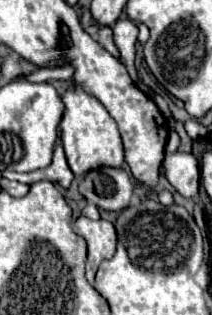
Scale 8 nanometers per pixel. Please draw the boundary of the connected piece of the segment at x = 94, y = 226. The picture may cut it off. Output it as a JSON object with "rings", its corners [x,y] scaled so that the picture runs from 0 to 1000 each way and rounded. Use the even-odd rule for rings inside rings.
{"rings":[[[373,689],[344,708],[344,733],[363,746],[382,746],[410,778],[420,778],[420,816],[410,816],[410,892],[439,898],[448,892],[448,867],[476,829],[533,816],[542,803],[542,778],[552,778],[552,740],[542,721],[495,702],[495,695],[458,695],[429,702],[410,689]]]}

